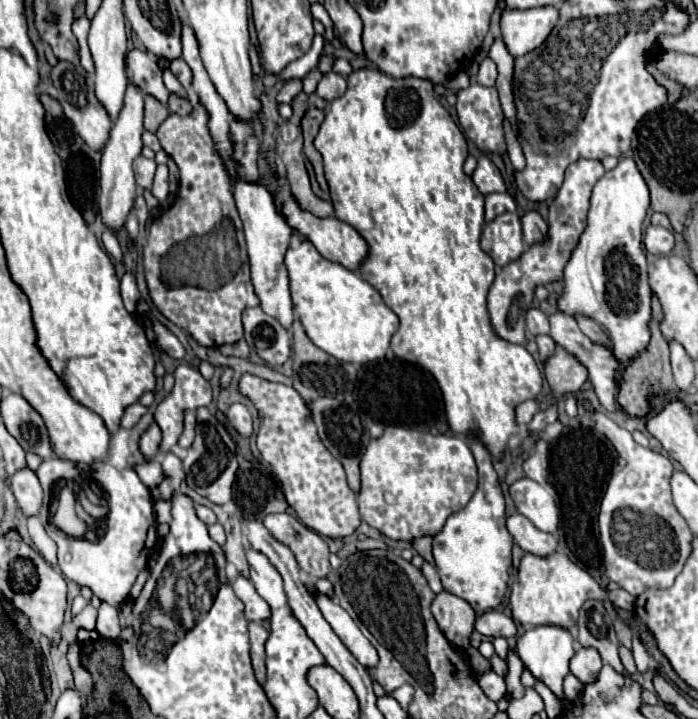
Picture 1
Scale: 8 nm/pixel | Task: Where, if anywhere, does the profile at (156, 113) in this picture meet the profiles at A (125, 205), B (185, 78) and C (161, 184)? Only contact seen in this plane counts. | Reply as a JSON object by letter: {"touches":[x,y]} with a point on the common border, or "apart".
{"A":{"touches":[144,112]},"B":"apart","C":"apart"}

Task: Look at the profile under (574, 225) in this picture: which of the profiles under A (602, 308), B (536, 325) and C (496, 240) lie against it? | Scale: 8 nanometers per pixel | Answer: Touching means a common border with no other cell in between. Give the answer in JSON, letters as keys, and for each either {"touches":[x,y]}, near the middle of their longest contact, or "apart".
{"A":{"touches":[583,228]},"B":{"touches":[524,318]},"C":{"touches":[513,260]}}

